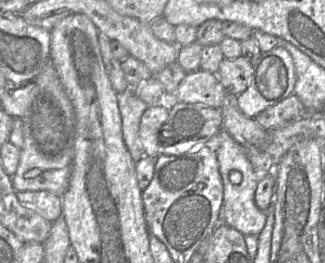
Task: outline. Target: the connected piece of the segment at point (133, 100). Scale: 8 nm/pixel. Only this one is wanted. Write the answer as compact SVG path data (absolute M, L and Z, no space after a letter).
M131 88L117 93L117 96L122 119L123 139L133 161L136 163L145 156L139 140L139 126L141 117L149 105L138 98Z

